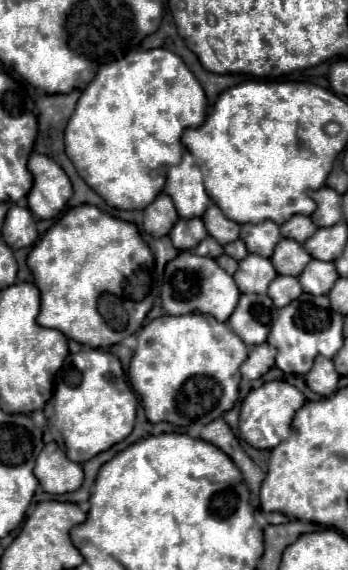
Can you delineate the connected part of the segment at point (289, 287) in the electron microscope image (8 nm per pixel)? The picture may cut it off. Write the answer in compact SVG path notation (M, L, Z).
M278 275L272 283L270 283L270 289L268 289L268 297L274 301L274 305L278 307L284 307L288 305L290 301L294 301L294 297L300 297L302 295L302 287L298 283L296 277L284 277L284 275Z

